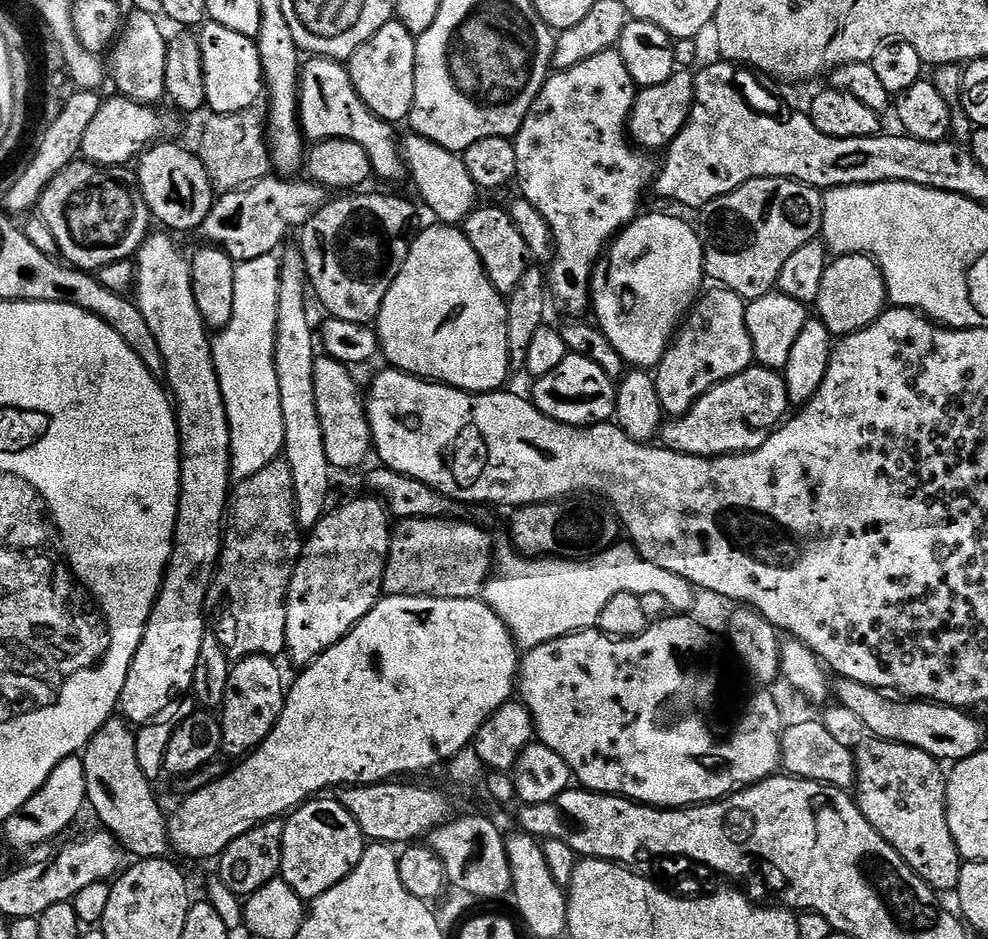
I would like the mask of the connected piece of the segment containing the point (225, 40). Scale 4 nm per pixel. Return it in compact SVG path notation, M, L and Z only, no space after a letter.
M208 20L207 22L199 25L198 32L200 32L200 34L198 33L198 41L201 50L202 70L204 71L204 88L207 107L209 109L212 107L211 111L217 116L221 116L222 114L234 114L235 112L247 112L255 109L257 107L256 103L258 103L259 100L261 103L262 97L265 95L264 72L262 62L259 58L259 46L257 41L251 36L243 36L242 34L238 34L238 30L226 30L226 26L222 26L213 20Z

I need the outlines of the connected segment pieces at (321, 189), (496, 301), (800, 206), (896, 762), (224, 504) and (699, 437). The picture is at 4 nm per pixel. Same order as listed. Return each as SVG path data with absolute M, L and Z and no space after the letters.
M269 174L263 180L249 184L247 188L223 193L200 225L199 235L204 235L209 245L222 246L236 262L273 255L291 228L303 228L304 223L326 203L325 185L311 178L300 179Z
M456 226L436 227L440 228L428 228L411 241L402 270L382 302L380 317L374 322L379 351L393 369L449 384L451 388L477 394L503 389L510 375L505 297L490 282L484 264L463 231Z
M762 176L710 201L699 209L698 216L707 279L717 280L717 285L751 302L773 291L790 256L821 235L824 197L821 189L801 180Z
M879 738L855 745L854 755L854 799L870 826L937 893L955 893L962 857L948 825L948 781L941 761L920 748Z
M153 231L151 235L149 235L148 239L145 240L144 245L140 247L140 251L137 252L134 257L136 275L138 279L134 299L136 303L139 304L142 314L146 318L146 323L150 325L150 330L154 330L154 338L162 350L164 370L166 373L166 384L170 389L170 396L174 401L174 407L178 413L180 443L182 445L182 459L180 462L180 518L178 521L178 543L175 545L168 570L164 573L164 586L160 590L160 596L157 598L154 610L148 619L148 625L144 631L142 642L138 646L138 650L132 659L130 674L126 674L126 686L122 686L118 712L123 719L127 720L128 723L133 726L151 724L153 718L160 716L162 713L169 711L169 709L173 707L171 704L172 699L174 699L175 696L182 695L184 691L187 693L192 687L192 679L194 678L195 668L198 666L198 656L203 650L203 644L206 641L206 635L204 635L204 603L208 600L208 583L211 582L212 571L215 570L216 563L220 560L220 548L222 552L222 541L226 536L226 517L230 512L230 489L234 484L234 475L232 473L231 426L228 424L227 407L225 406L223 400L222 386L219 384L219 376L216 373L216 363L212 357L212 341L210 339L210 332L204 323L202 314L199 312L198 302L195 301L195 288L192 285L192 265L189 257L184 257L183 250L171 240L173 237L169 235L167 231L159 231L160 232Z
M753 366L714 385L693 402L692 409L686 415L669 419L662 428L662 444L665 448L687 456L726 456L737 452L753 452L766 443L773 430L781 427L780 419L789 415L788 408L790 409L788 386L783 375L770 368Z

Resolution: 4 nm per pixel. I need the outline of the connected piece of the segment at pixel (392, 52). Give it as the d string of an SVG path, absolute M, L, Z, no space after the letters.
M400 22L383 24L367 42L348 57L346 67L361 99L378 119L407 121L414 102L416 36Z

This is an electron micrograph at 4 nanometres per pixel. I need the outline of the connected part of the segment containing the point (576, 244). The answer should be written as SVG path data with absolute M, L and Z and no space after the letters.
M609 50L595 54L592 58L582 61L581 64L564 71L557 71L549 75L544 89L538 94L534 106L530 110L528 117L524 119L523 126L517 131L514 137L516 146L516 157L518 158L518 170L516 171L516 180L522 191L523 199L529 200L534 207L546 218L548 225L552 230L552 239L554 241L554 255L550 261L552 274L550 270L550 292L557 296L566 307L572 312L588 312L590 308L590 297L592 294L592 272L596 268L596 261L605 255L606 245L619 233L621 228L632 223L641 211L640 203L644 200L644 191L649 191L654 177L658 171L657 165L652 165L652 160L647 151L637 150L629 133L626 131L628 126L628 116L632 112L632 107L636 101L638 85L630 78L630 70L626 70L626 62L622 62L619 51Z

